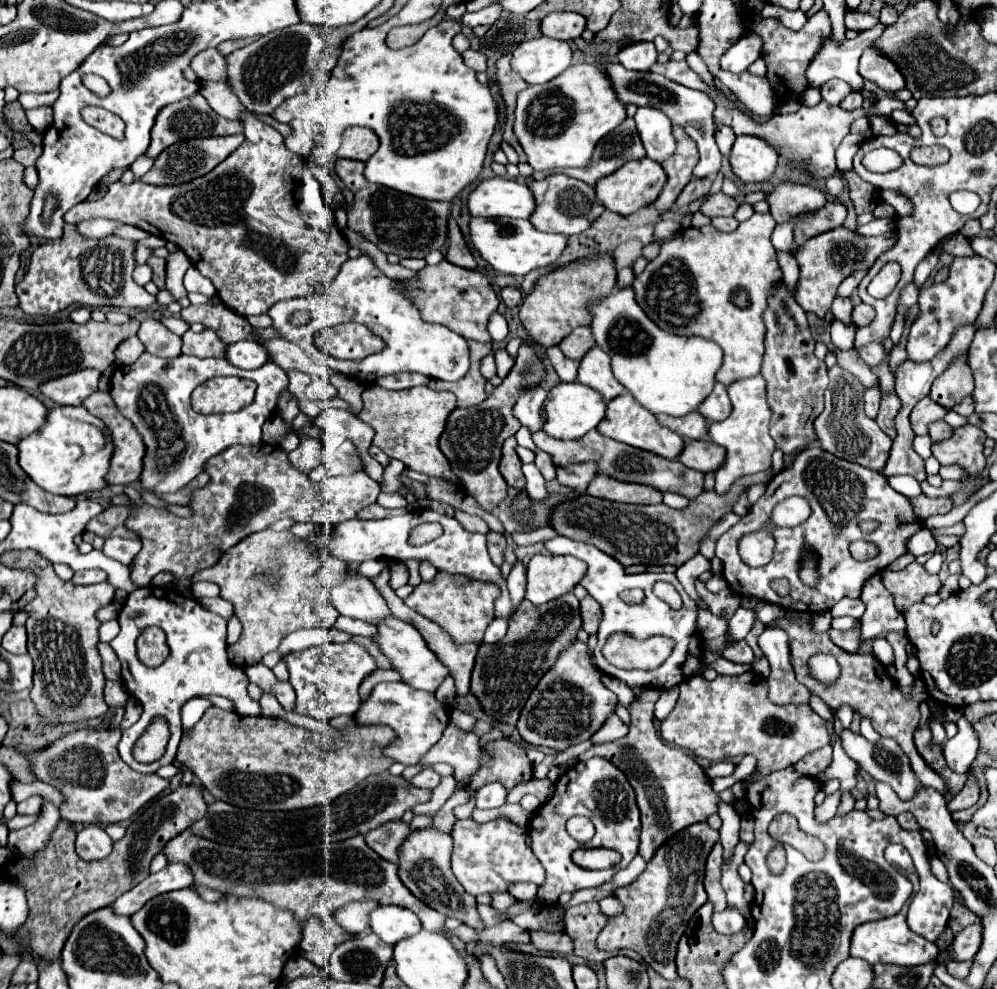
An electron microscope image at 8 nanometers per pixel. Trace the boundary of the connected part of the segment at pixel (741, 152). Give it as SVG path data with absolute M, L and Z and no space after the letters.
M739 135L731 149L731 167L743 183L759 183L775 173L779 153L765 139L755 135Z

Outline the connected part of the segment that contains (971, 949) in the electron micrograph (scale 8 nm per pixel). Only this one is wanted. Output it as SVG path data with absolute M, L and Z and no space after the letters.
M973 923L959 931L947 945L949 961L971 961L981 945L981 925Z

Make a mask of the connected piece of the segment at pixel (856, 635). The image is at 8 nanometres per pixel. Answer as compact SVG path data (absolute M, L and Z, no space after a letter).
M859 627L857 629L849 629L849 631L835 631L835 629L831 629L831 639L833 639L835 645L839 645L841 649L845 649L849 653L857 653L861 643L863 643Z

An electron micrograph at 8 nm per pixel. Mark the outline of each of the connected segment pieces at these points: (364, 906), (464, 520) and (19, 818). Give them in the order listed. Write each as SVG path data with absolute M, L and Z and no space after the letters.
M355 901L337 911L337 923L349 931L349 938L369 929L369 913L377 907L373 901Z
M457 510L454 517L457 518L457 520L469 532L478 532L485 535L489 532L489 528L485 521L478 516L469 515Z
M15 815L13 819L9 819L9 821L5 821L7 823L7 827L9 827L9 831L13 831L13 829L21 829L21 827L27 827L29 823L35 823L39 819L39 815Z

